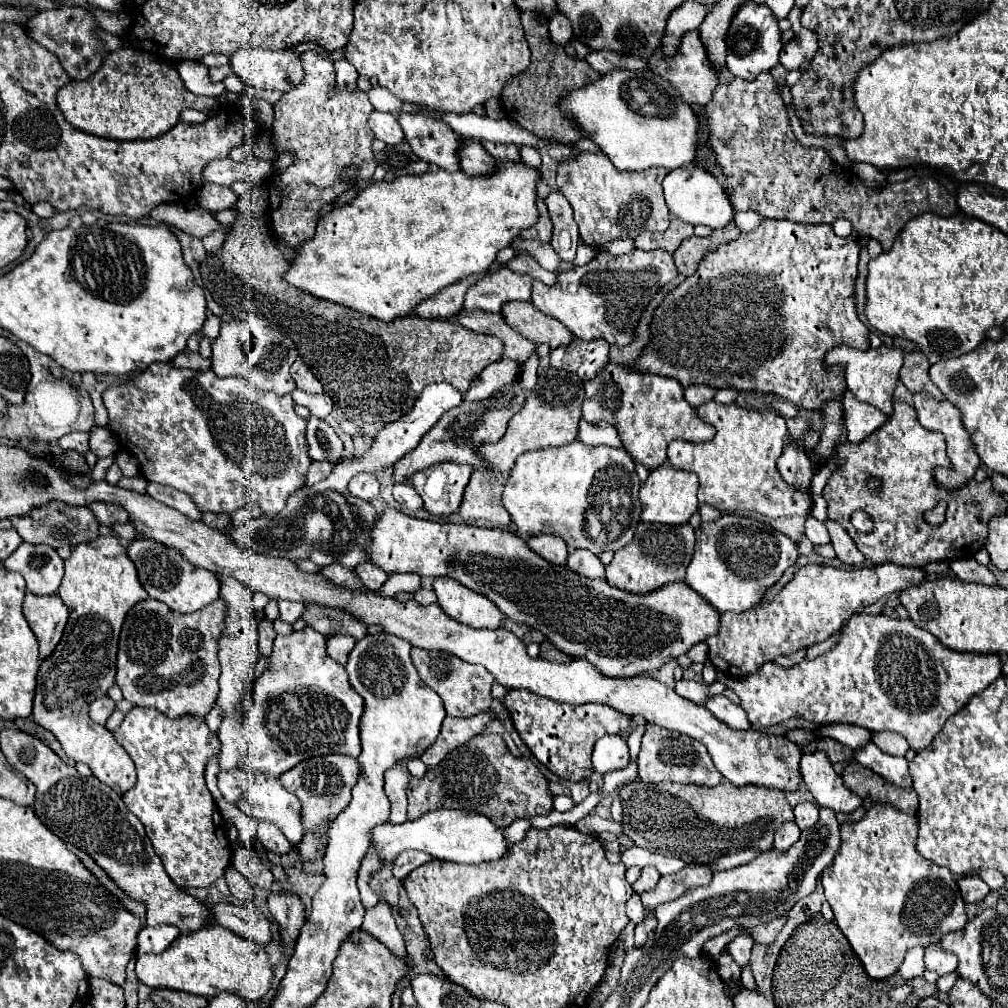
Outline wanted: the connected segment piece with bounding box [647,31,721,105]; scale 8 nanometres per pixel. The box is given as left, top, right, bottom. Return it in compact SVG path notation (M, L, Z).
M689 31L687 35L683 35L681 49L679 49L679 53L671 61L663 59L661 51L657 51L657 53L653 53L647 59L647 63L653 67L653 71L657 75L665 77L667 81L673 81L673 85L681 91L683 101L687 101L689 105L707 105L713 99L713 93L715 93L717 85L719 85L721 67L717 67L717 65L711 63L705 45L699 39L699 31Z

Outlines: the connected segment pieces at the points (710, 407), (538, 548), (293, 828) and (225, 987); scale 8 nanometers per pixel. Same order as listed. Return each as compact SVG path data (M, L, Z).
M715 401L697 407L697 415L717 429L715 439L709 443L673 440L667 449L667 459L675 469L693 471L699 477L699 505L717 507L721 513L757 511L773 519L809 513L809 493L791 489L781 479L775 465L783 453L787 437L787 425L781 415L745 409L735 403L721 405Z
M531 535L527 543L537 555L555 565L563 565L567 561L567 543L557 535Z
M255 775L252 798L243 794L237 806L259 822L277 825L293 847L301 843L305 835L301 823L301 803L293 793L281 787L279 779Z
M215 923L179 935L171 943L171 947L167 947L159 955L137 953L135 971L139 981L149 987L179 989L207 999L215 997L221 991L235 991L241 993L249 1003L257 1003L269 991L269 983L273 977L263 947Z

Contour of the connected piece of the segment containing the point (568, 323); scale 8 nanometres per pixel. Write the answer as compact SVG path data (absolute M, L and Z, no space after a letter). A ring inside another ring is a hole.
M635 249L629 255L615 257L611 253L599 253L585 267L573 267L569 271L559 273L559 281L553 287L543 285L541 281L533 281L531 303L559 319L573 337L579 339L605 339L611 345L623 347L631 343L635 325L651 301L651 297L669 283L677 275L677 267L673 263L673 253L669 251L641 251Z

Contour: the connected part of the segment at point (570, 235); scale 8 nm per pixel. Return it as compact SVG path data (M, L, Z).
M559 191L549 193L547 209L549 209L551 221L553 221L551 247L563 261L573 261L575 249L579 245L579 233L577 233L577 225L573 221L573 209Z

